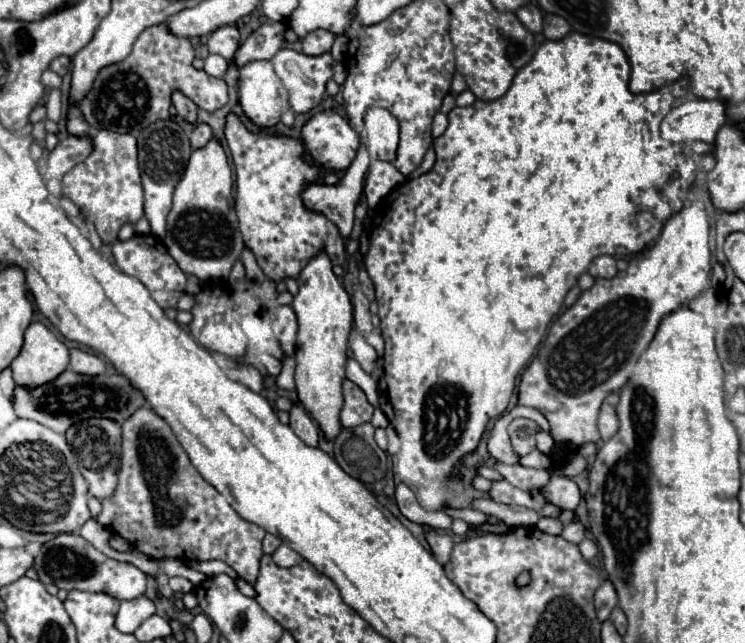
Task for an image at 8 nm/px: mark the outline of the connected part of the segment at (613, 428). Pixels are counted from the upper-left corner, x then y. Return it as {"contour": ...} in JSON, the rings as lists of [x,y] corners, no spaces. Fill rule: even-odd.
{"contour":[[[610,394],[602,408],[600,408],[600,418],[598,418],[598,428],[600,428],[600,436],[602,440],[610,440],[616,432],[618,432],[618,416],[616,416],[616,404],[620,402],[618,394]]]}

